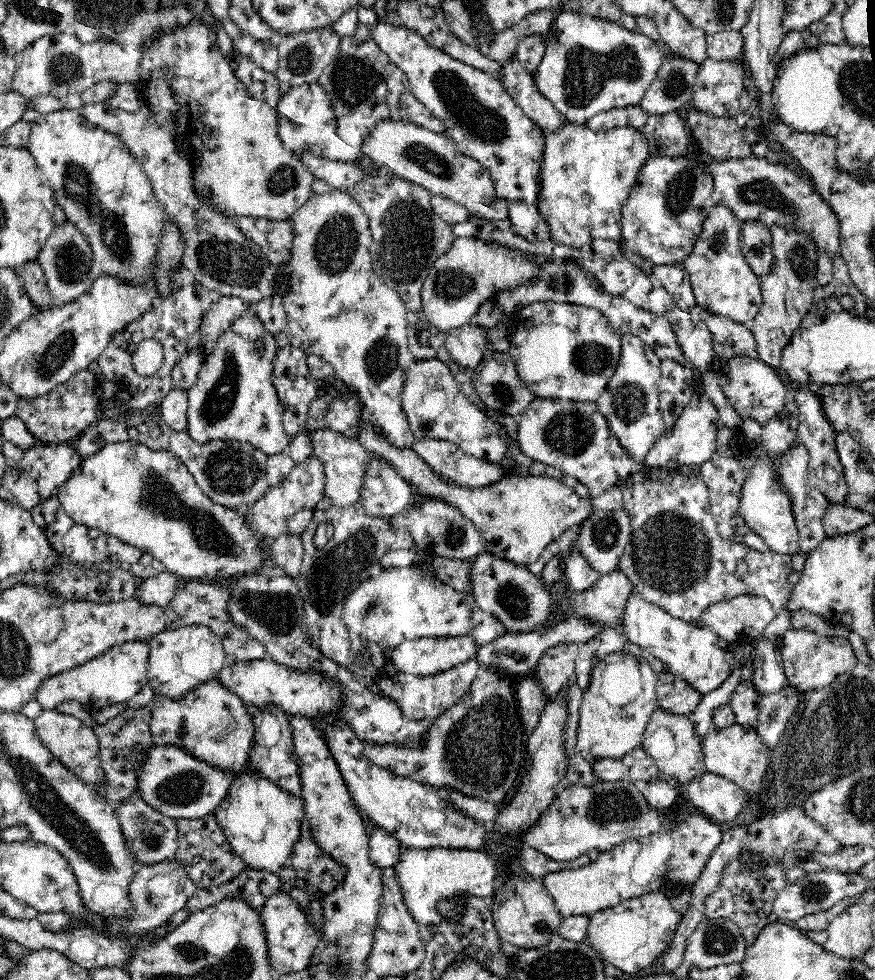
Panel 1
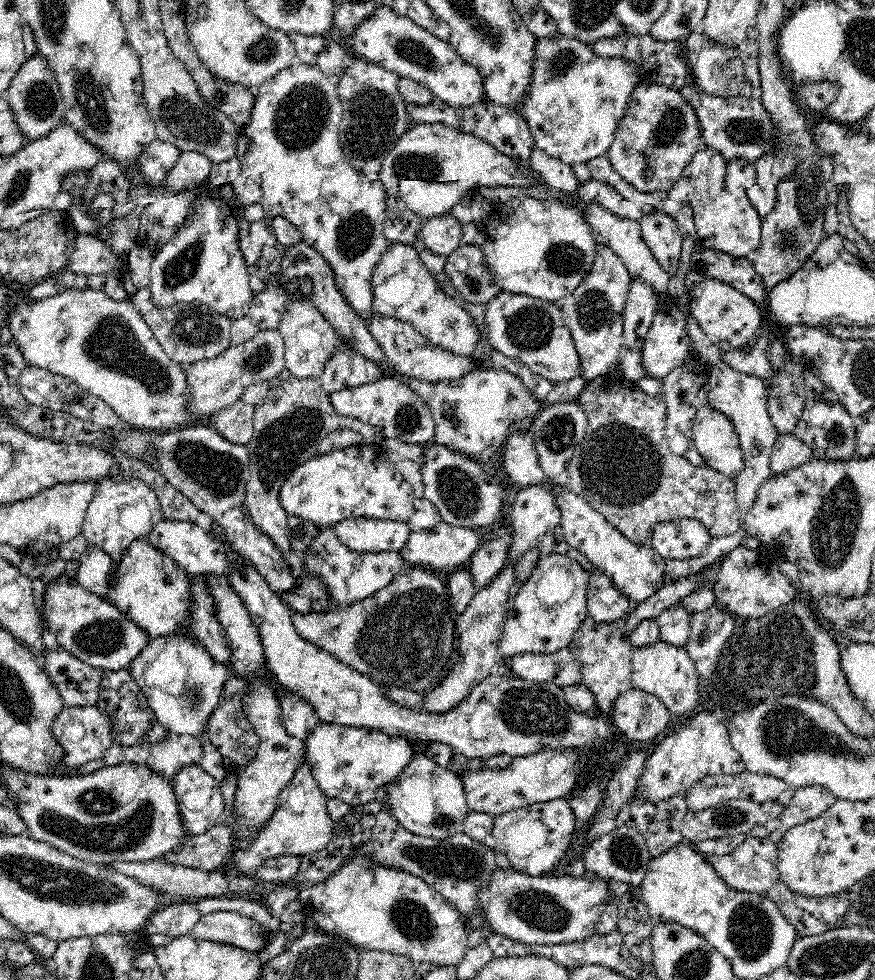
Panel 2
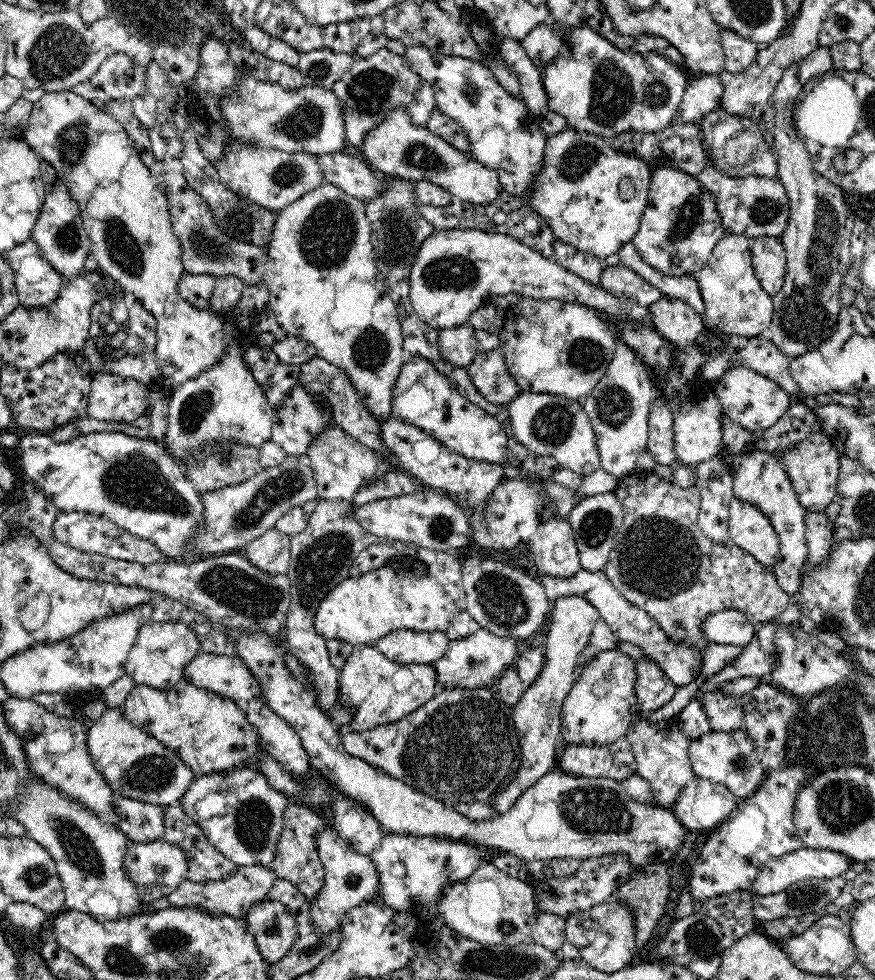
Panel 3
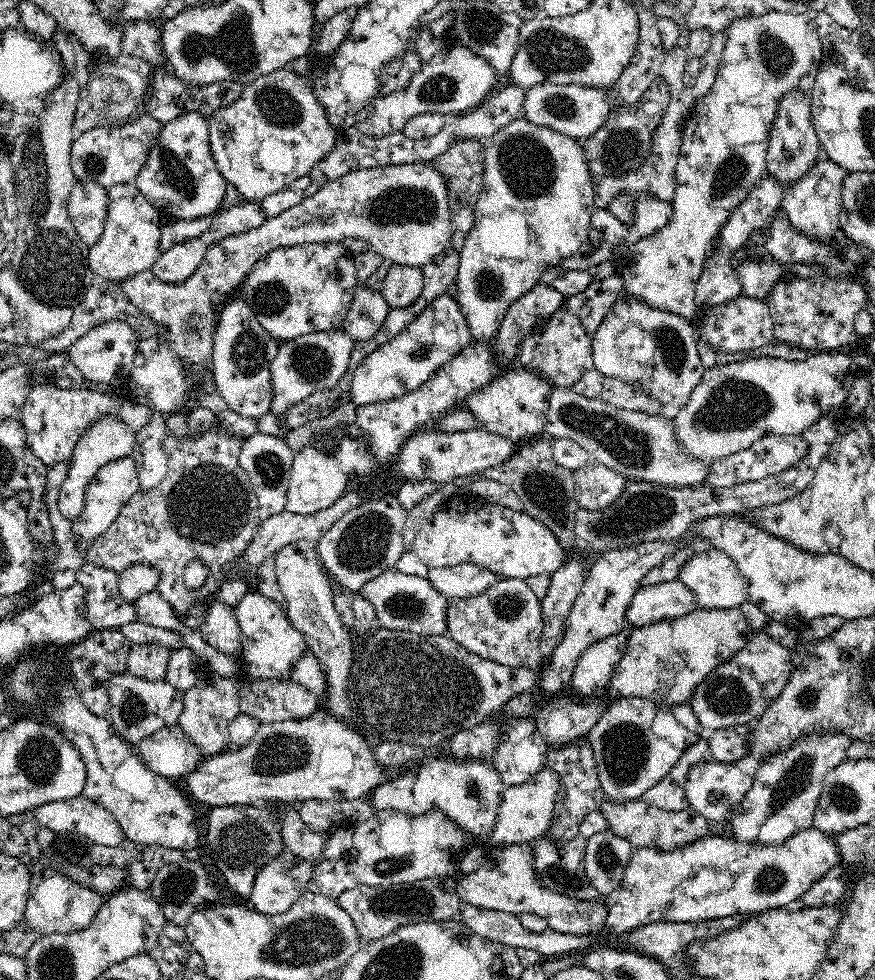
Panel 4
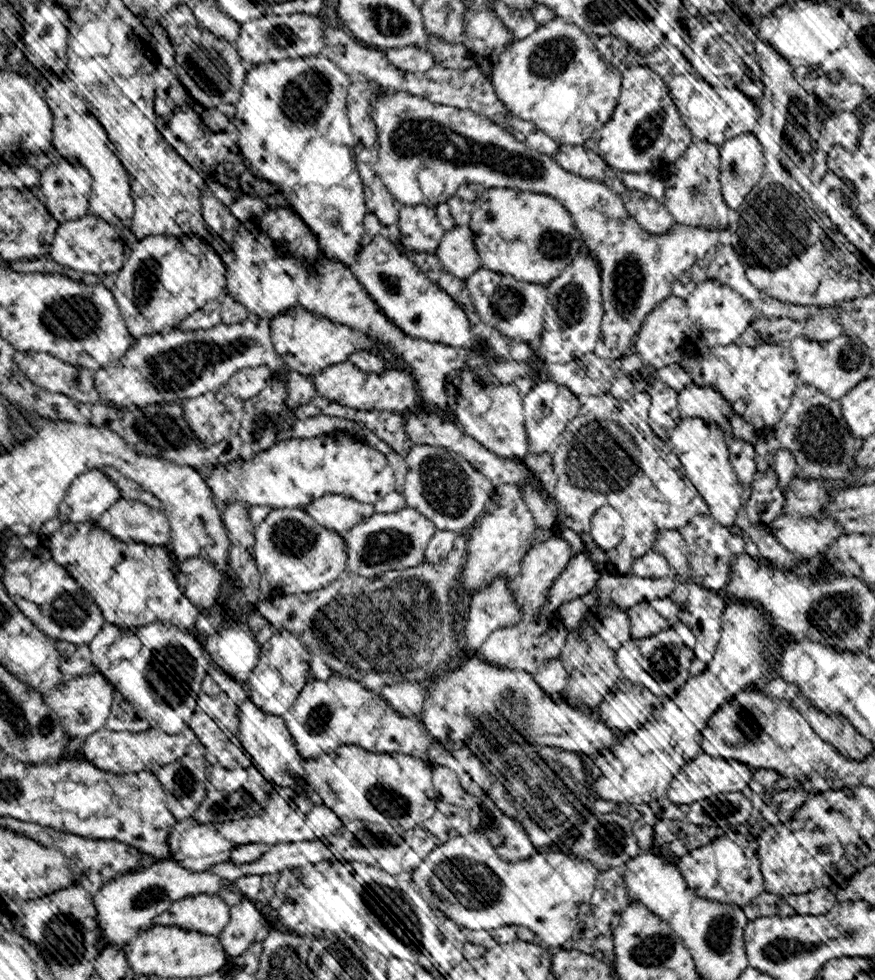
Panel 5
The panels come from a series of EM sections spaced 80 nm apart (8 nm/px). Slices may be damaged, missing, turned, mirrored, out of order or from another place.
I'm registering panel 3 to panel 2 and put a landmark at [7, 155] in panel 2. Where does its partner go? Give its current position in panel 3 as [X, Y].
[39, 300]

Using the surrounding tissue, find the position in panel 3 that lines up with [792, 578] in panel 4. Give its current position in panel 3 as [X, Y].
[78, 656]

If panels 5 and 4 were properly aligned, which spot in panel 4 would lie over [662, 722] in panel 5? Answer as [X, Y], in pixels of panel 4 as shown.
[129, 767]

